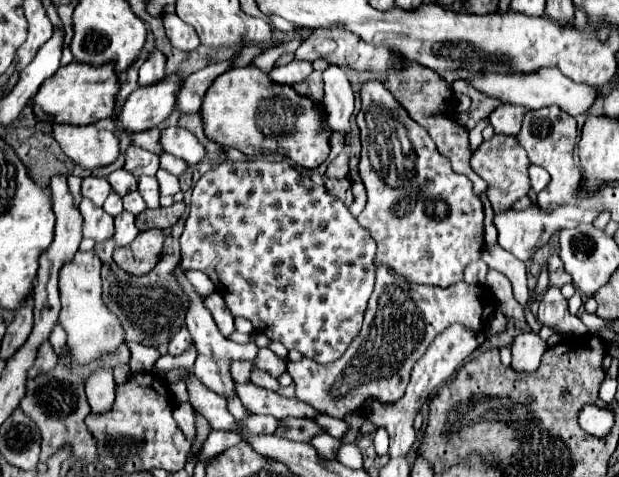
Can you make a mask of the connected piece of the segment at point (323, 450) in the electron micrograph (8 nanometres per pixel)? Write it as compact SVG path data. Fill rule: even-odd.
M321 433L321 435L315 435L313 439L311 439L311 445L317 449L317 453L321 455L321 457L325 457L325 459L335 459L335 451L337 451L337 445L339 445L341 441L339 439L335 439L335 437L331 437L331 435L327 435L327 433Z

